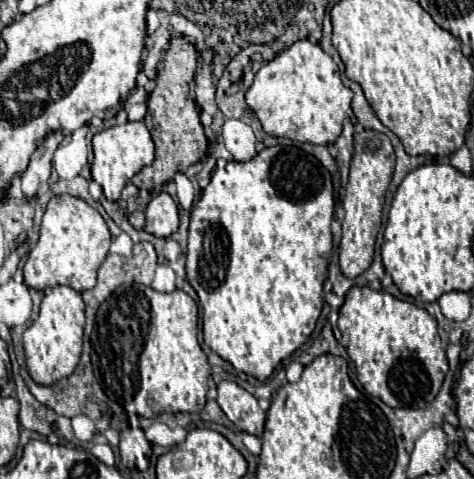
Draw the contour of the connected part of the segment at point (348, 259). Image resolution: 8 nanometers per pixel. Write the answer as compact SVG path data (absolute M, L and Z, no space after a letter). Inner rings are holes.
M362 130L354 136L354 154L350 164L350 180L346 186L346 196L342 200L344 220L342 220L342 242L340 242L340 270L346 278L356 278L370 268L374 258L376 234L382 222L384 194L394 172L394 150L390 140L374 130Z

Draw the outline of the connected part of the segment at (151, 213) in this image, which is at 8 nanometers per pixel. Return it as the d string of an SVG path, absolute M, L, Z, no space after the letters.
M162 192L150 200L144 230L158 238L168 238L178 230L178 206L168 192Z

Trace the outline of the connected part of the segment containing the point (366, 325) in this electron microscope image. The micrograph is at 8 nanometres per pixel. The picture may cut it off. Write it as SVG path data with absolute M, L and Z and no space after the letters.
M352 286L339 311L339 318L333 333L337 341L346 348L350 360L356 364L356 378L364 390L378 396L392 408L426 408L438 394L442 380L448 372L446 350L438 336L436 320L420 306L394 298L388 292L372 290L368 286Z

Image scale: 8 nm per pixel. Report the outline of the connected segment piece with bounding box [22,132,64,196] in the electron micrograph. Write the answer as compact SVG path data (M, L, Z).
M50 132L44 138L44 142L36 148L36 152L30 156L30 164L28 164L26 172L22 174L24 196L34 196L40 182L46 182L50 178L50 160L62 140L64 140L62 132Z

